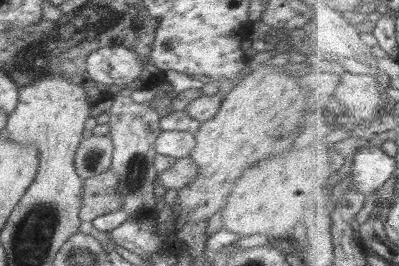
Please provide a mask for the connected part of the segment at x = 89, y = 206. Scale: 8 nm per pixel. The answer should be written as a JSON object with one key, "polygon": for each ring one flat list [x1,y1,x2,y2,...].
{"polygon":[[110,167,96,176,84,179,78,218,91,221,98,215,119,210,121,195,117,193,117,188,117,174]]}

